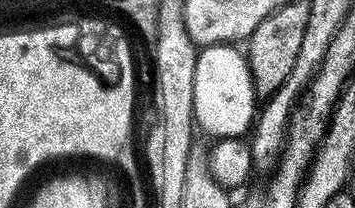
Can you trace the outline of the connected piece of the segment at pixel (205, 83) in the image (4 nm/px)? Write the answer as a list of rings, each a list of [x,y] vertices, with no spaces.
[[[216,43],[214,47],[204,48],[197,56],[193,117],[200,130],[202,127],[217,139],[236,139],[248,132],[259,111],[259,96],[253,87],[248,58],[237,50],[236,46]]]

